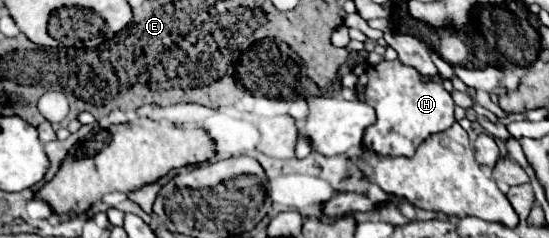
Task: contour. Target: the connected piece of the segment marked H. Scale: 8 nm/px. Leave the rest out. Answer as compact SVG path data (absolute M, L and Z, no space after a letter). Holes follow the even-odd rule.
M399 59L383 61L365 71L367 83L357 83L359 99L377 111L377 123L367 127L363 143L379 155L401 155L411 157L421 141L431 133L449 129L453 119L453 99L441 83L423 81L417 69L403 65ZM411 77L411 79L409 79Z

